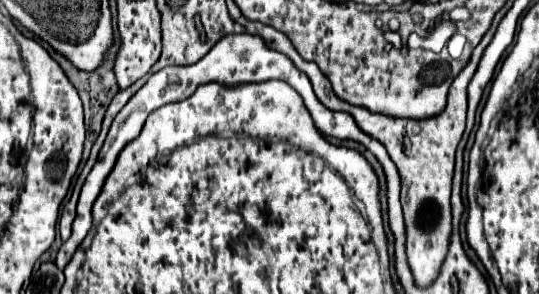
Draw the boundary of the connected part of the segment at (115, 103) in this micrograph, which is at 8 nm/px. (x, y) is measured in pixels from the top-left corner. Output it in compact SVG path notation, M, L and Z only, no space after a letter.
M128 88L126 90L120 90L114 98L112 98L112 102L110 102L110 106L108 106L108 110L106 110L106 116L104 116L104 122L102 122L102 134L106 134L106 130L110 128L110 124L112 124L112 120L114 120L114 116L126 106L126 102L132 98L132 94L128 92Z

